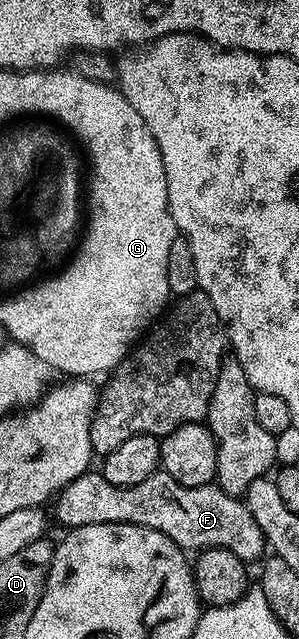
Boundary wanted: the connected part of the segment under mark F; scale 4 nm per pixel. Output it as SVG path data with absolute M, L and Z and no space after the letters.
M89 469L63 487L54 499L56 519L64 529L95 523L133 523L158 529L158 533L166 533L170 541L185 549L221 547L245 561L259 560L266 551L265 539L255 524L249 504L240 502L244 501L235 495L227 495L212 483L201 487L176 483L174 477L162 469L146 477L146 481L138 481L138 485L129 487L110 485L103 473Z

